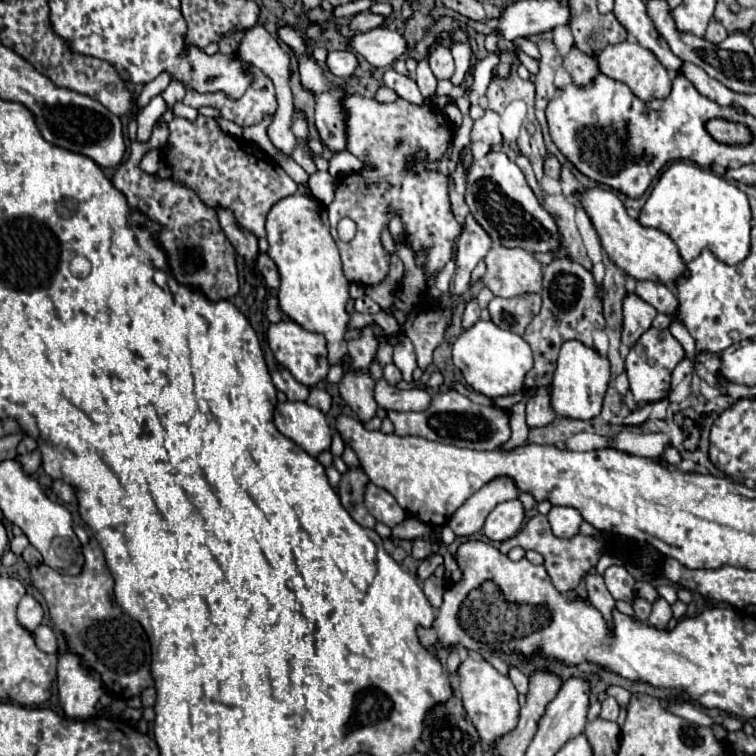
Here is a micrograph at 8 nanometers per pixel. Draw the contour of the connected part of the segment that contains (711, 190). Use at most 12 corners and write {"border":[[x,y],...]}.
{"border":[[689,162],[659,176],[637,222],[685,262],[749,252],[751,210],[735,184]]}

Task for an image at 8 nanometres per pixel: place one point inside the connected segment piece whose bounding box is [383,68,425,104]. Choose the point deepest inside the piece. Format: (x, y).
(405, 87)

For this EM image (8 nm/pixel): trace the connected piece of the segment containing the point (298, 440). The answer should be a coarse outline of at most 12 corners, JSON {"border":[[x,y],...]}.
{"border":[[281,402],[275,424],[311,456],[331,448],[319,408]]}

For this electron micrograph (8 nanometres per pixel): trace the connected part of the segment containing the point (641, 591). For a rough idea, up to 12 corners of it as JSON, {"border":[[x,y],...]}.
{"border":[[645,580],[635,582],[635,594],[653,602],[659,596]]}

